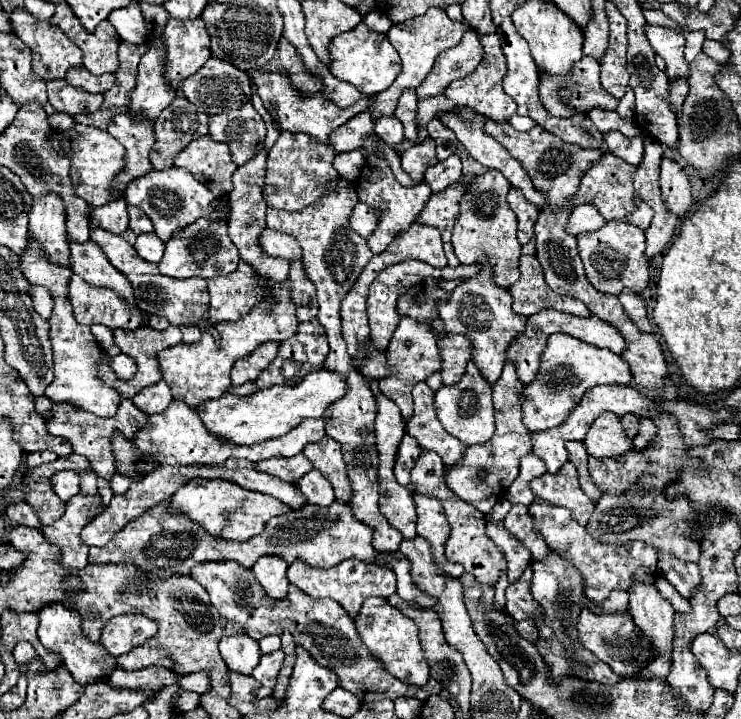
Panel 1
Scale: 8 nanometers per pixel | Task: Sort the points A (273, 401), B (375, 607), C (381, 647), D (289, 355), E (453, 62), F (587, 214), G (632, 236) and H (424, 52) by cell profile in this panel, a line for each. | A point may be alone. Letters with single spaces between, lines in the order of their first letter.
A
B C
D
E
F
G
H

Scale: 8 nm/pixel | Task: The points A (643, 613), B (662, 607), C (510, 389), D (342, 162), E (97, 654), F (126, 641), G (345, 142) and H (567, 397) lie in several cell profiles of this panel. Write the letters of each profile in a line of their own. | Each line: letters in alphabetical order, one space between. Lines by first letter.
A B
C
D
E
F
G
H

